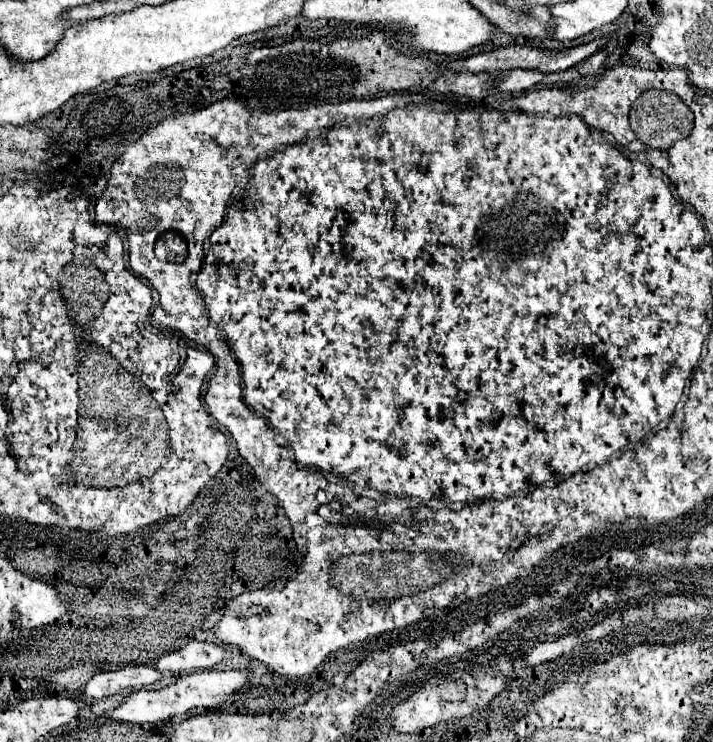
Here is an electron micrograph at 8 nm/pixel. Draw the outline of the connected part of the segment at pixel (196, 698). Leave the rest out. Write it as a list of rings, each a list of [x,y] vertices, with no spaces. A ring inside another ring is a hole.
[[[197,671],[187,677],[181,677],[175,685],[169,685],[159,691],[137,691],[131,693],[115,711],[109,711],[107,717],[117,721],[129,721],[129,723],[157,723],[165,721],[173,715],[189,713],[191,709],[211,709],[215,705],[225,703],[233,693],[243,689],[245,681],[251,679],[249,671]]]

